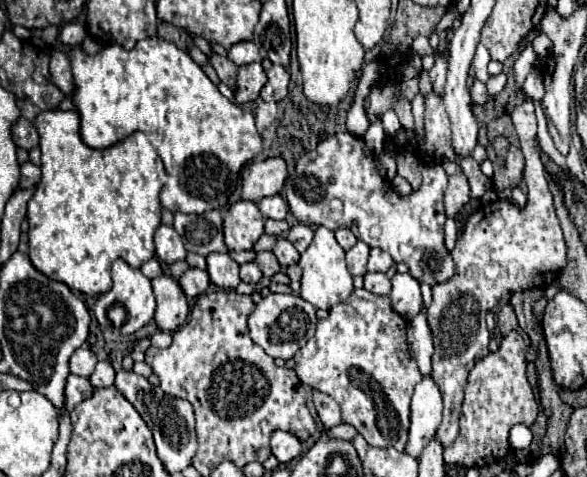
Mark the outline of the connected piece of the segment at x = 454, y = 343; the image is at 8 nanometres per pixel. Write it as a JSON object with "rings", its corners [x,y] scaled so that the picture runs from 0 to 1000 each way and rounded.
{"rings":[[[898,208],[894,216],[881,220],[871,237],[871,249],[894,325],[891,375],[901,396],[898,430],[894,438],[881,438],[867,421],[843,421],[840,430],[819,434],[796,459],[789,484],[779,488],[779,509],[772,522],[779,568],[765,589],[738,602],[738,631],[727,648],[727,673],[741,719],[738,790],[748,803],[758,841],[755,883],[741,912],[755,937],[765,937],[779,920],[796,786],[806,765],[833,740],[833,698],[826,681],[830,652],[871,610],[905,602],[928,606],[966,556],[966,522],[942,430],[942,405],[935,396],[918,321],[911,317],[915,249],[908,212]]]}

